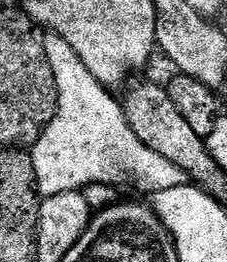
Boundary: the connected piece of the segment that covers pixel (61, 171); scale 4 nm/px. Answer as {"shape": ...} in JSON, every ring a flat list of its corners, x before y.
{"shape":[[47,32,44,48,57,82,57,108,30,149,40,197,78,192,90,184,136,184,146,194,154,194,174,190,185,183,181,166,149,150,149,146,133,134,122,103,114,100,109,89,85,70,85,62,77,58,77,52,65,38,56,32]]}

